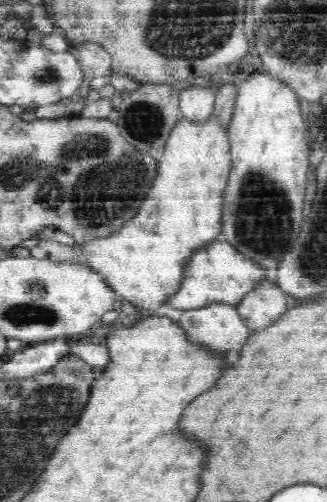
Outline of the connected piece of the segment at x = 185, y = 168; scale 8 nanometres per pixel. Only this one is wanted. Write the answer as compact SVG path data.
M213 114L204 123L190 123L182 118L170 132L155 179L137 214L119 231L74 247L82 259L92 264L92 268L100 268L100 272L108 276L107 283L120 292L120 300L131 302L139 314L153 314L171 296L176 295L184 280L184 268L196 250L219 238L223 230L223 192L230 170L229 138L227 129L221 126L219 120Z

